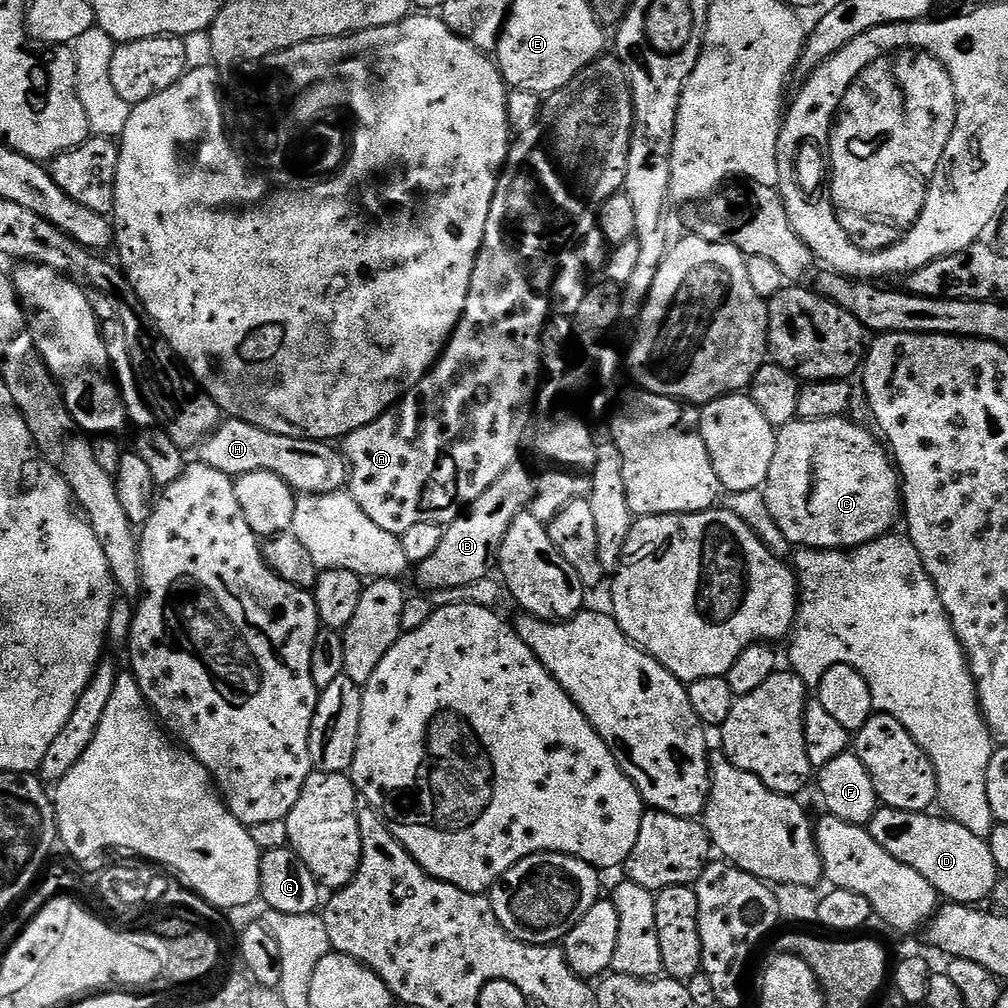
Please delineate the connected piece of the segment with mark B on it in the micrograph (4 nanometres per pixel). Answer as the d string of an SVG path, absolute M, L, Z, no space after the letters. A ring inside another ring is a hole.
M514 466L482 494L474 503L464 509L458 519L444 528L442 542L434 554L415 565L417 589L432 592L448 592L451 588L467 588L489 579L491 570L497 563L500 547L506 538L506 530L523 512L529 511L531 502L536 497L536 480L526 469Z

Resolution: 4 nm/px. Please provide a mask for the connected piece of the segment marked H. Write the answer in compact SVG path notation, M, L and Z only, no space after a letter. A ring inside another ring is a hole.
M228 418L198 445L198 460L233 478L254 474L254 470L266 470L270 474L278 474L278 478L282 478L282 482L286 482L297 494L328 495L341 491L348 482L348 463L337 449L335 452L332 448L335 447L328 442L286 438L286 434L274 434L245 420Z

